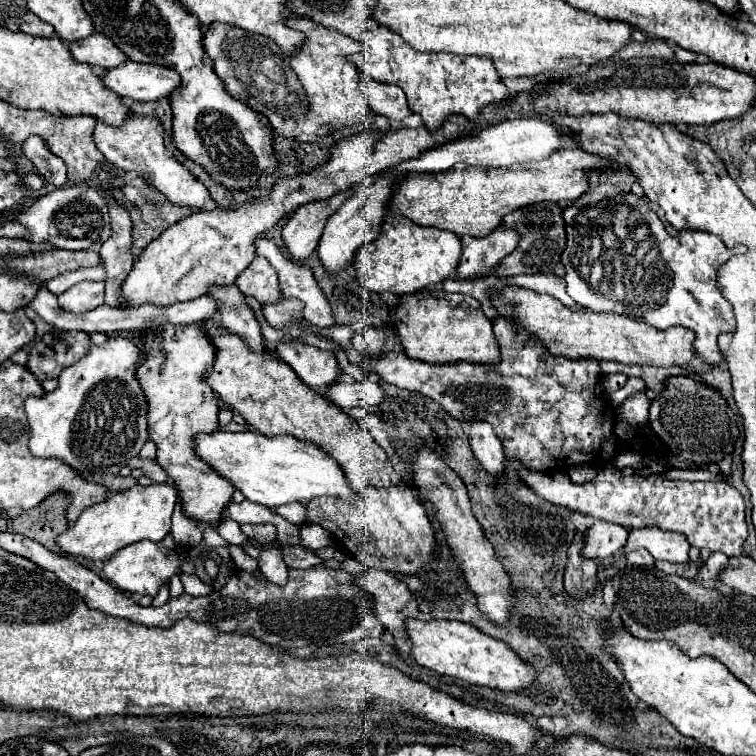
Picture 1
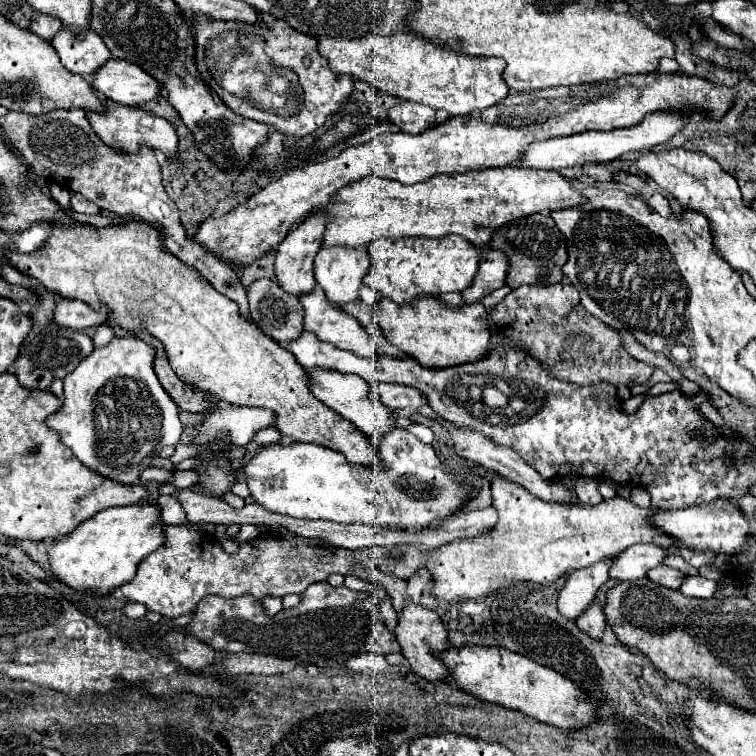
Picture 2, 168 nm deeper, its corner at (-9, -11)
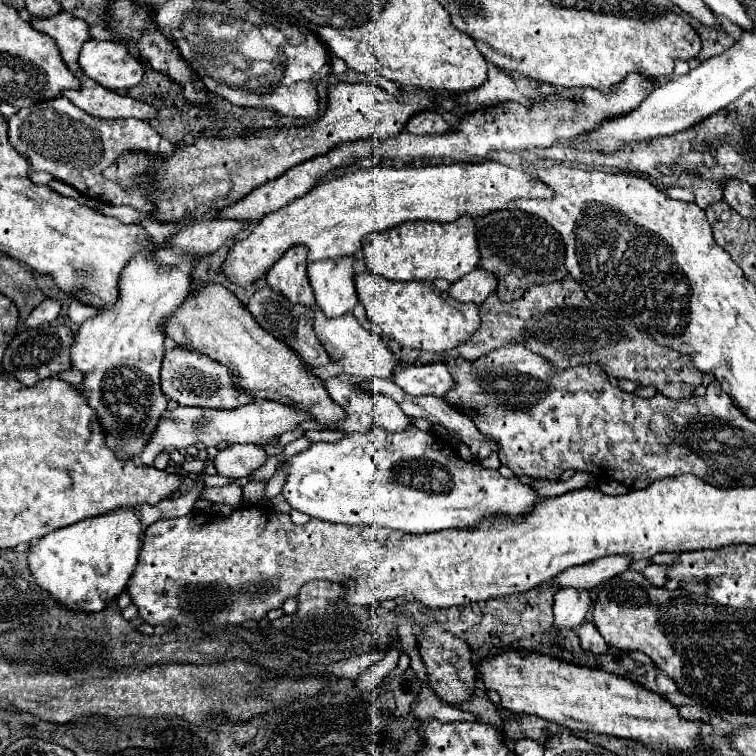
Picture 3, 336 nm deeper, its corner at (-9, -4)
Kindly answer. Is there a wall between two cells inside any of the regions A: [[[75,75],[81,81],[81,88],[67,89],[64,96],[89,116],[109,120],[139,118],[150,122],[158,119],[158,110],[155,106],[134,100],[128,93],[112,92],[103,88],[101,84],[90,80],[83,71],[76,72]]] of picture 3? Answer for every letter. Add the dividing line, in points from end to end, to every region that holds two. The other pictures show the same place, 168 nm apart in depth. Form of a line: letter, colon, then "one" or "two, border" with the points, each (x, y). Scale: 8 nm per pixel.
A: one

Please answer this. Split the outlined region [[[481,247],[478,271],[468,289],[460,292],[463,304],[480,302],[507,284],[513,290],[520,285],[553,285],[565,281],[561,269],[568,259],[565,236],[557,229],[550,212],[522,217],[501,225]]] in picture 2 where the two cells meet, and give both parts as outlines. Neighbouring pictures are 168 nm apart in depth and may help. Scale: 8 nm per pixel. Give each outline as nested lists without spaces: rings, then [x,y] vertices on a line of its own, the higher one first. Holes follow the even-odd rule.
[[[550,212],[522,217],[492,232],[484,248],[501,251],[508,260],[505,284],[513,290],[520,285],[553,285],[565,281],[561,269],[568,259],[565,236],[557,229]]]
[[[481,247],[478,271],[468,289],[460,292],[463,304],[480,302],[505,284],[508,260],[501,251]]]

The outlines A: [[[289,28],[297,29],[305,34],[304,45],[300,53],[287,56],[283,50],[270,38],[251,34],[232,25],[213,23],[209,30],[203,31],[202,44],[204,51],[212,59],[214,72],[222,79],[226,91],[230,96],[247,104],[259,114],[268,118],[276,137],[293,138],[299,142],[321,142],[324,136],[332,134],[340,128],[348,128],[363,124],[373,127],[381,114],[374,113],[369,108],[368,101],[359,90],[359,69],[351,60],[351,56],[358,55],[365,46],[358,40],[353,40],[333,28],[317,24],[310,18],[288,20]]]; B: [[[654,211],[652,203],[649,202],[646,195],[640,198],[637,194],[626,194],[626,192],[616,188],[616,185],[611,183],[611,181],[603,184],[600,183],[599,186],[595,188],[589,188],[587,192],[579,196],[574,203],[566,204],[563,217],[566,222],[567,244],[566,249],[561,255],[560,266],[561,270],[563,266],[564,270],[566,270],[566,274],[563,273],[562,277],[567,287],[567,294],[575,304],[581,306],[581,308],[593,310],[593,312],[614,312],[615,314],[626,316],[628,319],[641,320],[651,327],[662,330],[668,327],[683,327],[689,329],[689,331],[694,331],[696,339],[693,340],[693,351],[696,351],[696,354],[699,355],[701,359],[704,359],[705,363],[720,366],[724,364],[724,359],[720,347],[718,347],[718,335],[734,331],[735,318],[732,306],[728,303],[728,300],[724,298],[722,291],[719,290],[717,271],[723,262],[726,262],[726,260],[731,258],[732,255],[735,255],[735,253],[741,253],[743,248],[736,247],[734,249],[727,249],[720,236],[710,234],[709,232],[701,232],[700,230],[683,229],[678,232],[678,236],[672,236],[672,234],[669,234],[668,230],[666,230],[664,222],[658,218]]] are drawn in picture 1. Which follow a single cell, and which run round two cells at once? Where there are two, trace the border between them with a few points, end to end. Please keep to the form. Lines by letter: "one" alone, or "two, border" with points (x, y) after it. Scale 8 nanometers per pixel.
A: one
B: one

